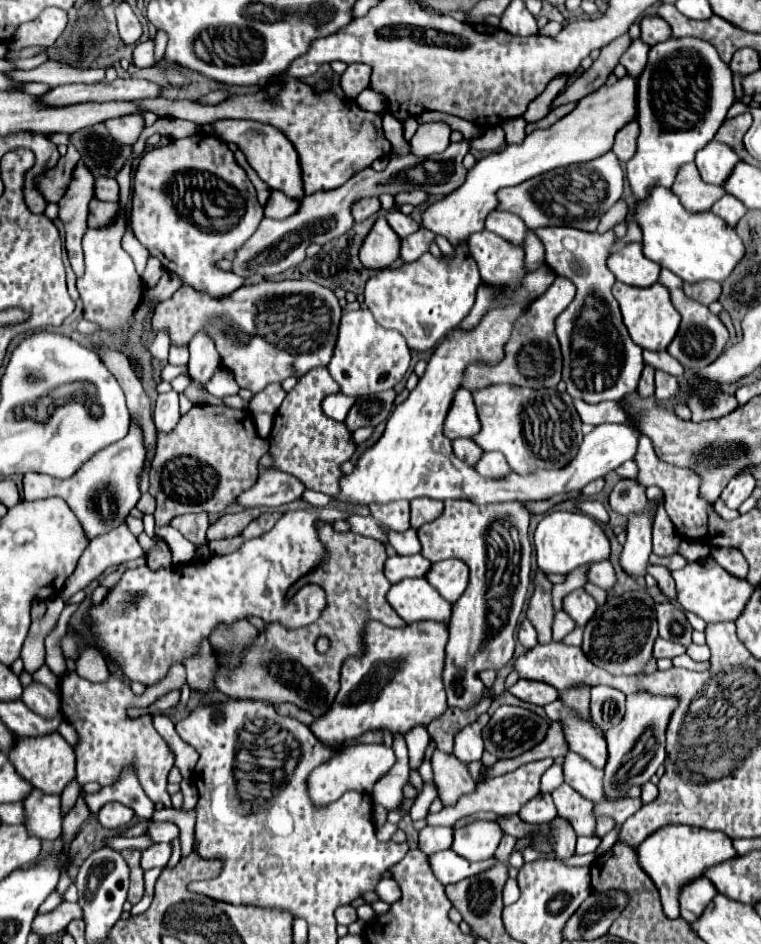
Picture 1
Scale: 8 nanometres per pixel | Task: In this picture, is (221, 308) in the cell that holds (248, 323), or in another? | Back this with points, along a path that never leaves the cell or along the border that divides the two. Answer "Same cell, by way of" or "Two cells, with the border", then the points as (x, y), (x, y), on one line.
Same cell, by way of (235, 315)

